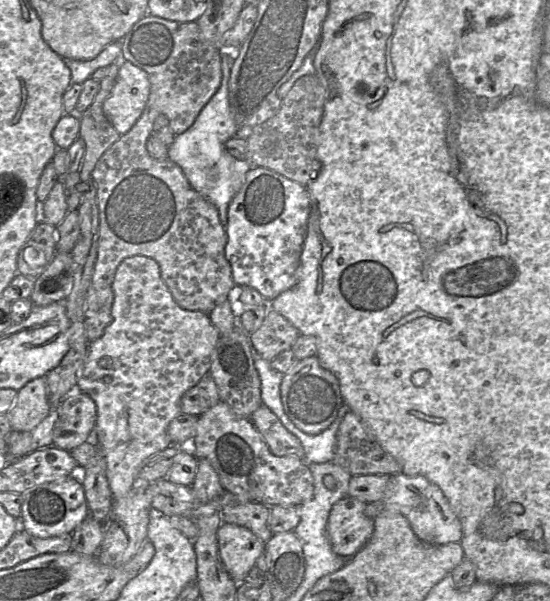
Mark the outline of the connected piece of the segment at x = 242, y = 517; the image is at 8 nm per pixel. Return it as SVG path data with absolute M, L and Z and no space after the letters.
M257 502L226 504L222 507L222 521L249 529L266 543L272 536L267 526L269 512L269 507Z

